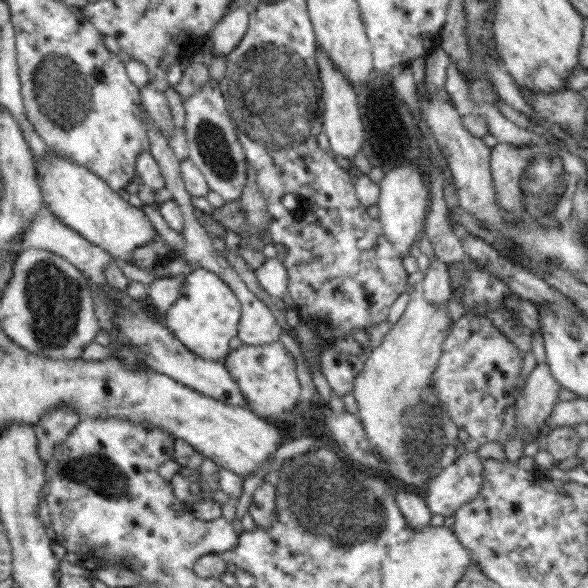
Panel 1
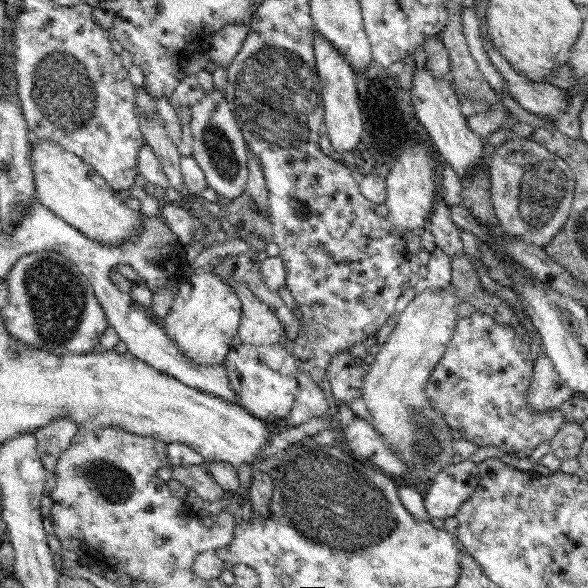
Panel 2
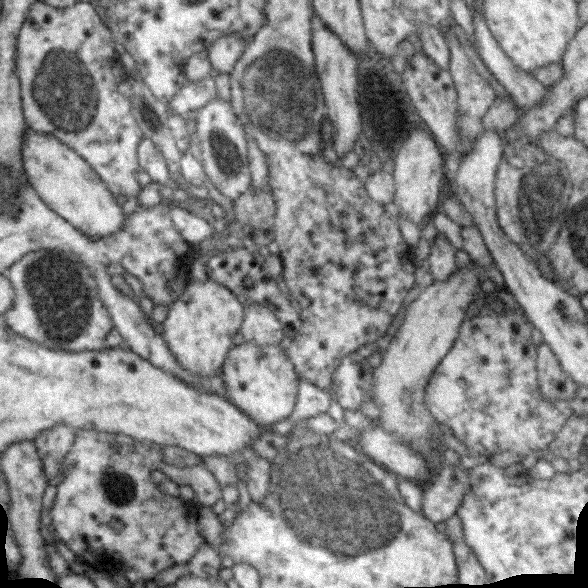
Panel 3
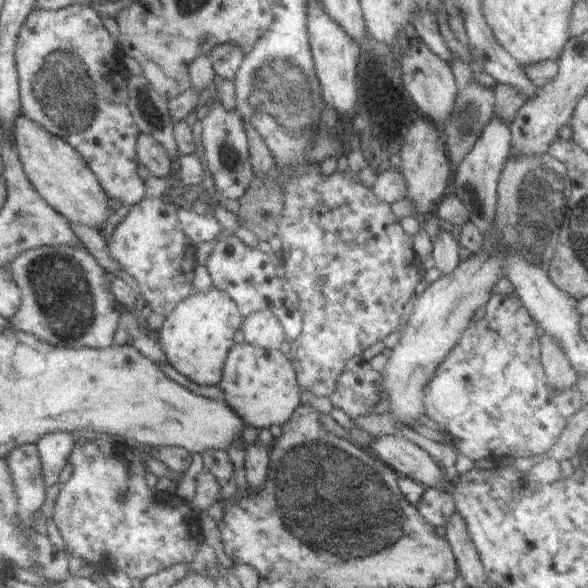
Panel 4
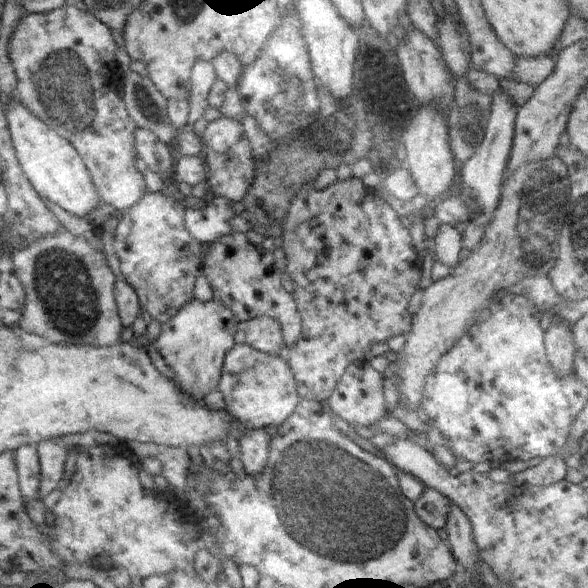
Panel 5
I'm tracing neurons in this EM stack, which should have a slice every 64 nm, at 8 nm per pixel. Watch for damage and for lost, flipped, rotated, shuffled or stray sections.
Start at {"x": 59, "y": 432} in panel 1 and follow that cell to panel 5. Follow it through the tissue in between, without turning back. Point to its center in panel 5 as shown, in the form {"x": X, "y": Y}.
{"x": 53, "y": 456}

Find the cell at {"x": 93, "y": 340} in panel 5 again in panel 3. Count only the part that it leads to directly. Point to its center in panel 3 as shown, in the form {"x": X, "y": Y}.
{"x": 57, "y": 305}

